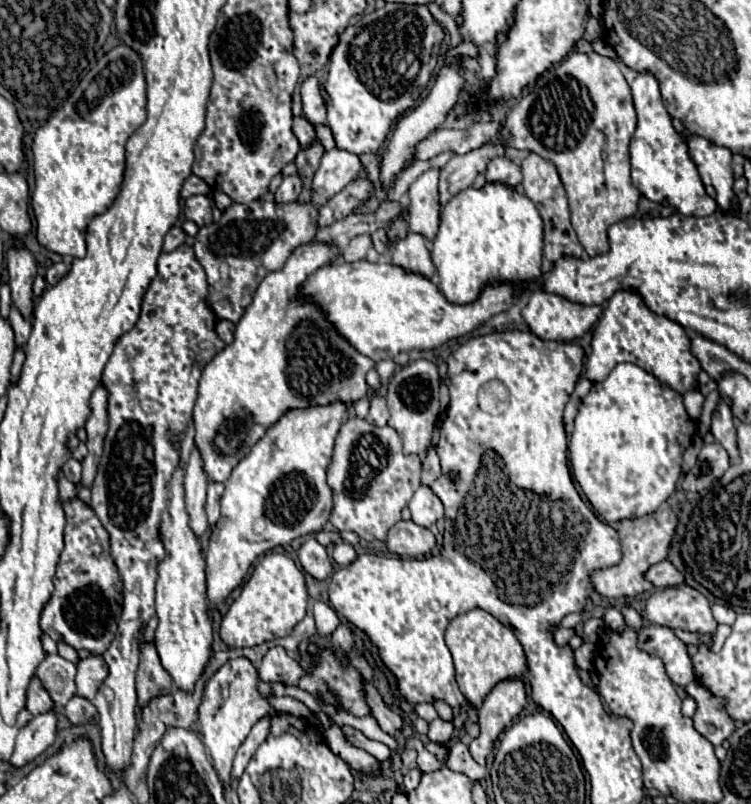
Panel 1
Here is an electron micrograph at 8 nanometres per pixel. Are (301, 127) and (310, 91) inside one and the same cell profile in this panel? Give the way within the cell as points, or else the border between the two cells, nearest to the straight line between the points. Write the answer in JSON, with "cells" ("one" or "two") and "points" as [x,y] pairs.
{"cells":"two","points":[[299,87],[299,92],[301,92],[301,102],[304,115],[306,116],[306,119],[315,128]]}

